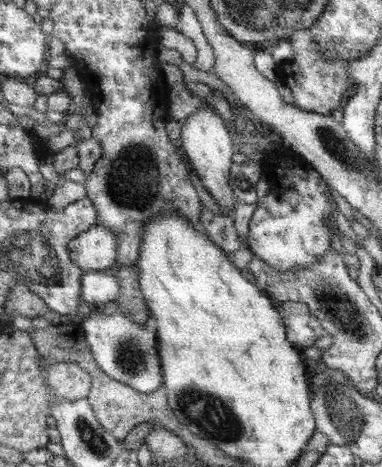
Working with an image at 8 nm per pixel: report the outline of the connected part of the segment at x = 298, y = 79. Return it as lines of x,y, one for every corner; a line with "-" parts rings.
309,29
292,32
289,41
293,45
294,54
291,60
278,64
278,80
285,86
291,88
298,108
303,108
307,112
315,112
329,116
333,114
333,110
344,108
347,105
347,96
349,88
351,88
351,78
349,78
350,60
343,58
335,58
335,60
327,60
320,51
322,46
318,43
314,32

